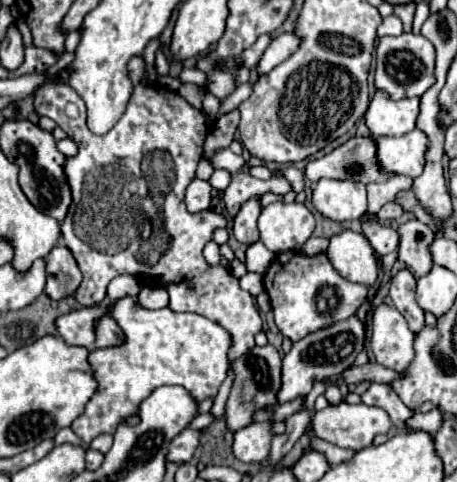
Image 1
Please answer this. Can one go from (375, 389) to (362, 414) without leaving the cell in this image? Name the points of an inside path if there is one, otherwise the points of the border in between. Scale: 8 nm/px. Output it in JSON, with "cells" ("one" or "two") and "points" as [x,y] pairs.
{"cells":"two","points":[[362,403],[367,404],[367,406],[376,406],[379,408],[383,408],[383,410],[385,410],[385,412],[389,414],[393,428]]}

